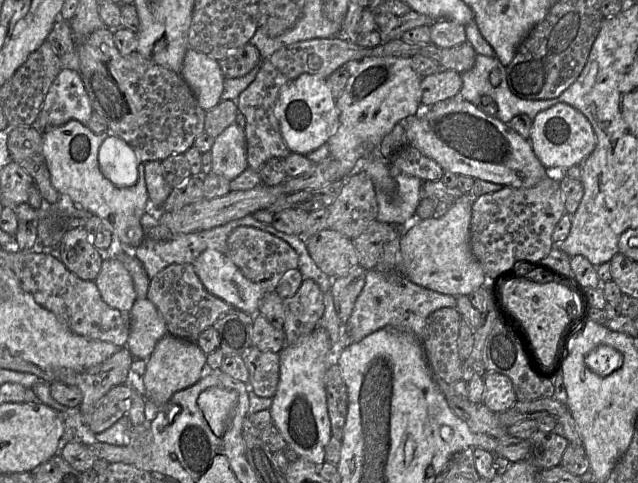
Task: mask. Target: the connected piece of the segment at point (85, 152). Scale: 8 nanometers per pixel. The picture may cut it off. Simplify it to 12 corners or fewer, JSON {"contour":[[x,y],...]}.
{"contour":[[71,120],[42,133],[51,183],[107,220],[116,244],[146,241],[144,165],[120,187],[98,154],[109,132]]}

